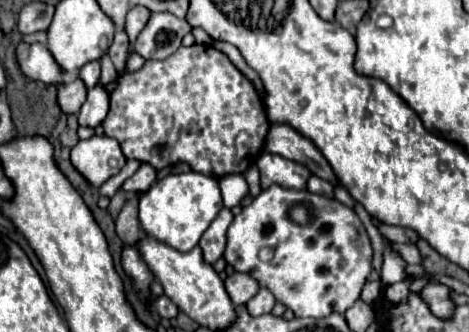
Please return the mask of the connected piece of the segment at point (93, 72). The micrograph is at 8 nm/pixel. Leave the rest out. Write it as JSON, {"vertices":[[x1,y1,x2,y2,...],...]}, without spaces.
{"vertices":[[89,61,79,69,79,77,87,87,95,87,99,83,99,61]]}

